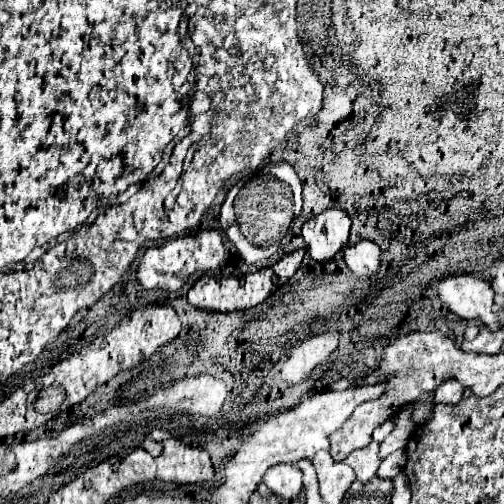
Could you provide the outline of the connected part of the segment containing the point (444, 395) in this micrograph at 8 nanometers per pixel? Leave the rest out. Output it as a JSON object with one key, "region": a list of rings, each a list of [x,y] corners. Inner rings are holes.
{"region":[[[446,380],[446,382],[442,382],[440,388],[436,390],[436,402],[458,404],[462,392],[464,392],[464,388],[460,388],[460,382],[458,382],[458,380]]]}

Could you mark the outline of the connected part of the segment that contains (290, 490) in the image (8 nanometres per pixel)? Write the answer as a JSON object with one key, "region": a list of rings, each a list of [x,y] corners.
{"region":[[[278,464],[264,474],[266,486],[280,498],[292,500],[302,492],[302,472],[296,464]]]}

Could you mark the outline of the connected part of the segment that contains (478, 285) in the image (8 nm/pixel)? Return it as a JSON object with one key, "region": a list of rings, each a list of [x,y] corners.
{"region":[[[470,274],[444,276],[438,284],[438,296],[460,318],[478,320],[490,328],[500,326],[492,288],[484,278]]]}

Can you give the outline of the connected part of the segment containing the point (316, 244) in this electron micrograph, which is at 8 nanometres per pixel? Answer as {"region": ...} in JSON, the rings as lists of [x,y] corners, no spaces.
{"region":[[[326,208],[302,226],[302,236],[310,256],[318,262],[328,262],[338,250],[348,244],[350,216],[342,208]]]}

